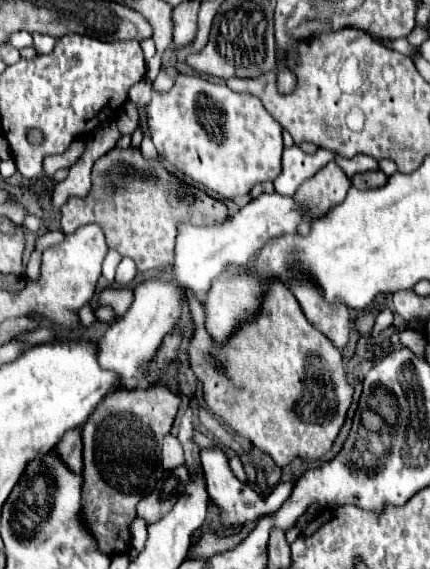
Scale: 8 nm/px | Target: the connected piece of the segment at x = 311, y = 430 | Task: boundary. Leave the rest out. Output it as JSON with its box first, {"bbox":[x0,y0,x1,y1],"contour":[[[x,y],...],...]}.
{"bbox":[188,282,354,466],"contour":[[[274,282],[258,320],[244,324],[224,344],[224,348],[216,348],[212,338],[206,334],[200,300],[194,296],[188,300],[188,304],[196,324],[196,332],[188,350],[190,366],[204,386],[204,400],[210,412],[222,418],[236,434],[250,440],[258,450],[268,454],[278,466],[288,466],[296,456],[306,462],[316,462],[330,452],[340,428],[344,426],[354,388],[346,378],[340,350],[310,326],[292,292],[282,282]]]}

